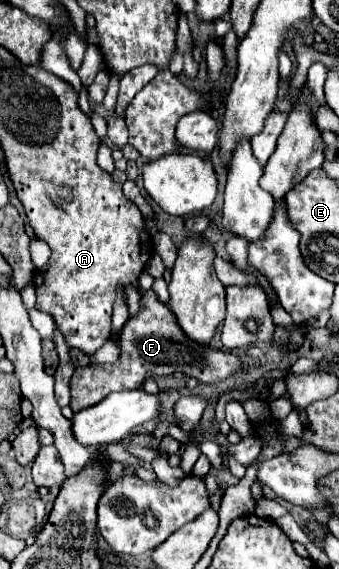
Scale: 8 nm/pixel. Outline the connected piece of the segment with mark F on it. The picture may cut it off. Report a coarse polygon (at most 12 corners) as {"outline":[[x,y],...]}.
{"outline":[[153,289],[121,333],[115,365],[77,367],[71,409],[145,377],[221,383],[241,359],[195,345]]}

